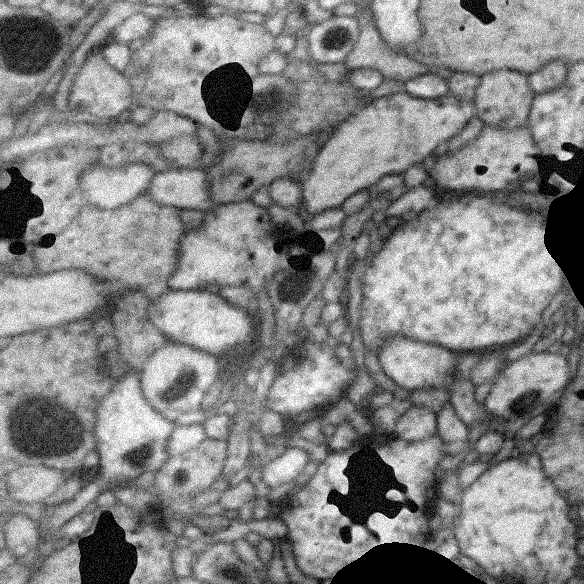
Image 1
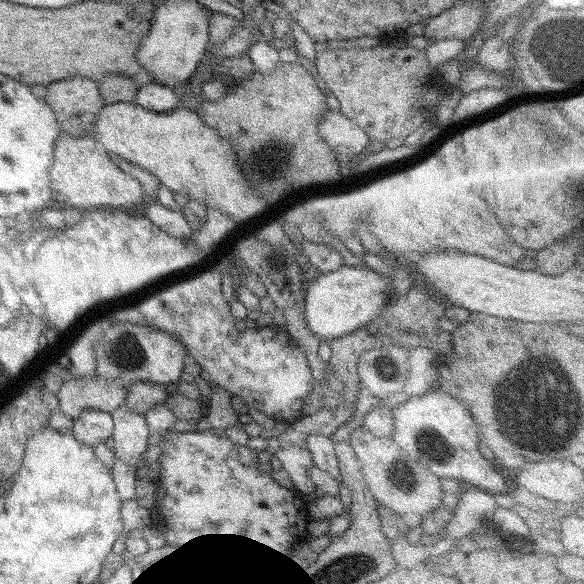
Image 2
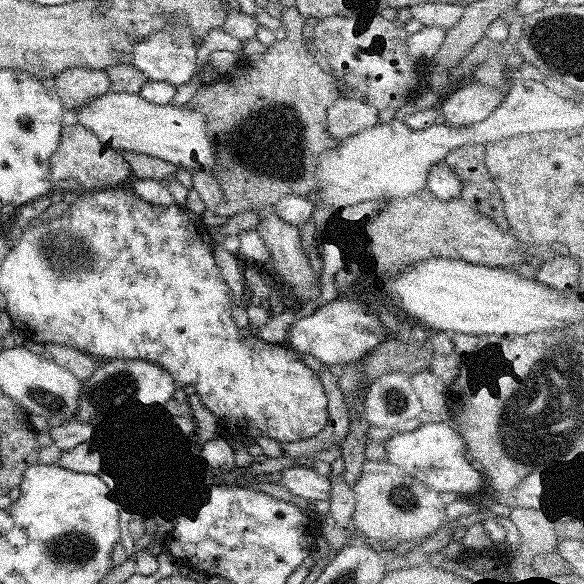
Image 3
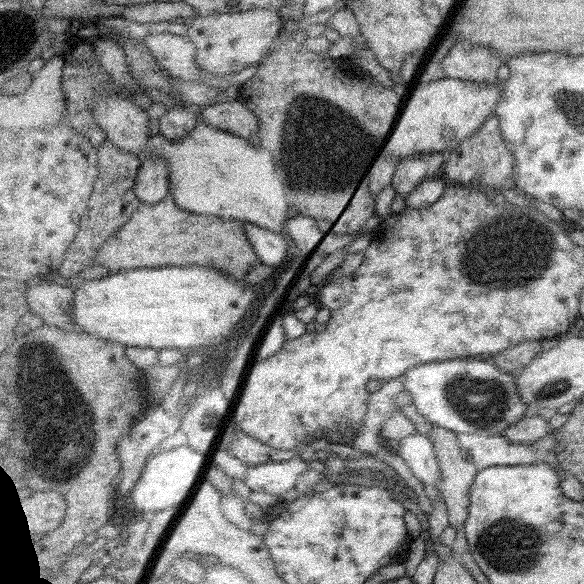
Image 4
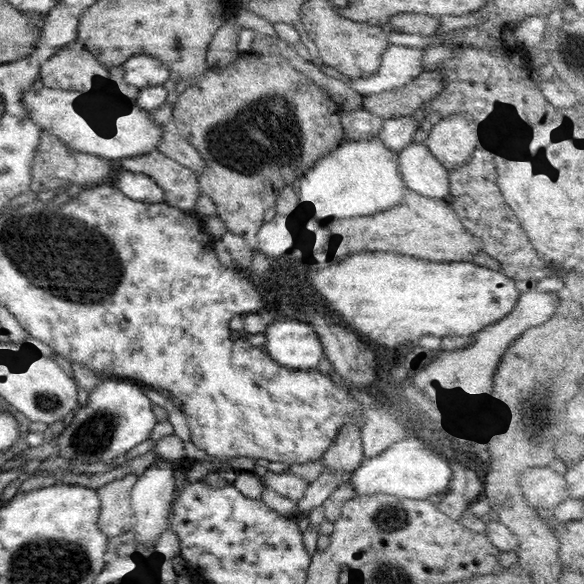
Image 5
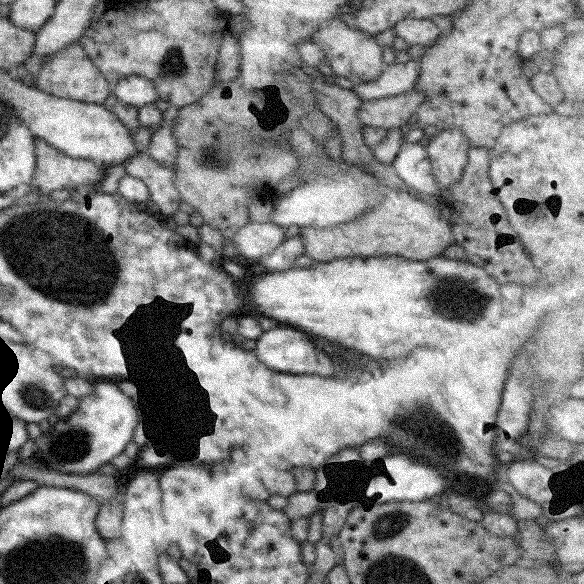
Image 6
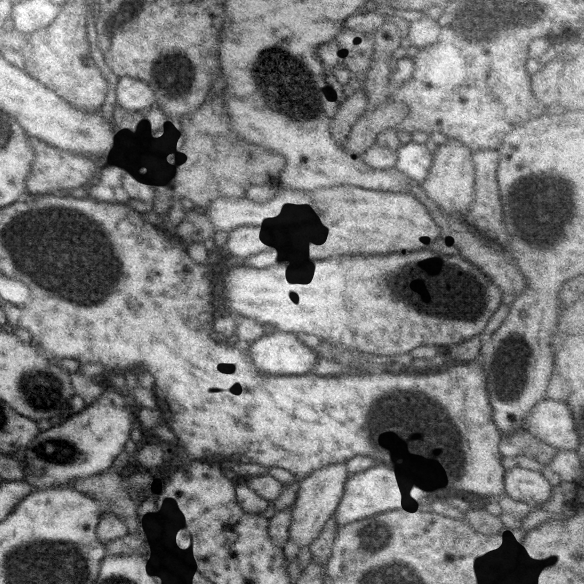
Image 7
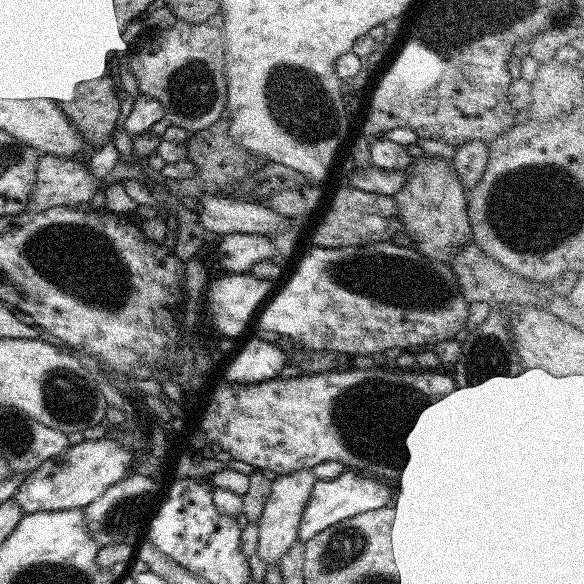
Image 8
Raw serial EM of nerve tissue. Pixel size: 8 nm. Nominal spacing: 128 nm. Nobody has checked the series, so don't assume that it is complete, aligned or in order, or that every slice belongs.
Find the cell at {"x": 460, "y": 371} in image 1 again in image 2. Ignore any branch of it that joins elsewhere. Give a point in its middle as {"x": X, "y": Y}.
{"x": 104, "y": 396}

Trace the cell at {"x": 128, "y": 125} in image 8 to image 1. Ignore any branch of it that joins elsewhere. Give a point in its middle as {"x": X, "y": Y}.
{"x": 394, "y": 4}

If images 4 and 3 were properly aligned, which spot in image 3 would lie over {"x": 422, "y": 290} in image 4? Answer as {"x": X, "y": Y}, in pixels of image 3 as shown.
{"x": 151, "y": 291}

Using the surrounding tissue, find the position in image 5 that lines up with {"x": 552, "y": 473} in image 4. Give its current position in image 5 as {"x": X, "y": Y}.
{"x": 20, "y": 490}

